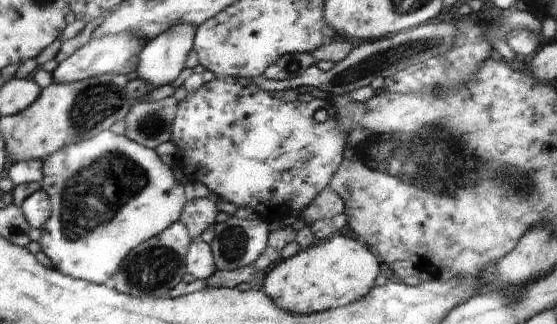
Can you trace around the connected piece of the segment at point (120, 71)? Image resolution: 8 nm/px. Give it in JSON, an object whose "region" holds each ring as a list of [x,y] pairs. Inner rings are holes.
{"region":[[[122,34],[119,36],[102,36],[99,38],[91,37],[83,47],[59,63],[58,67],[51,72],[53,82],[82,82],[83,79],[100,76],[102,74],[126,76],[137,68],[139,55],[144,43],[144,40]]]}

